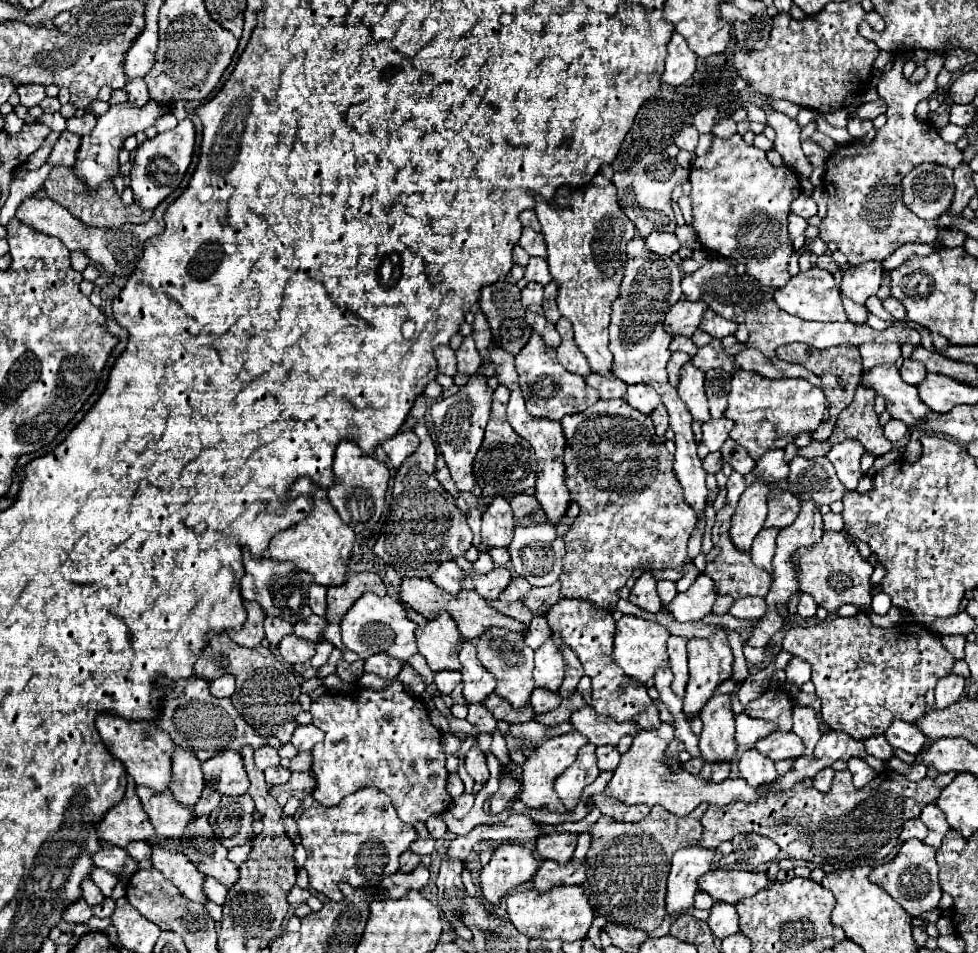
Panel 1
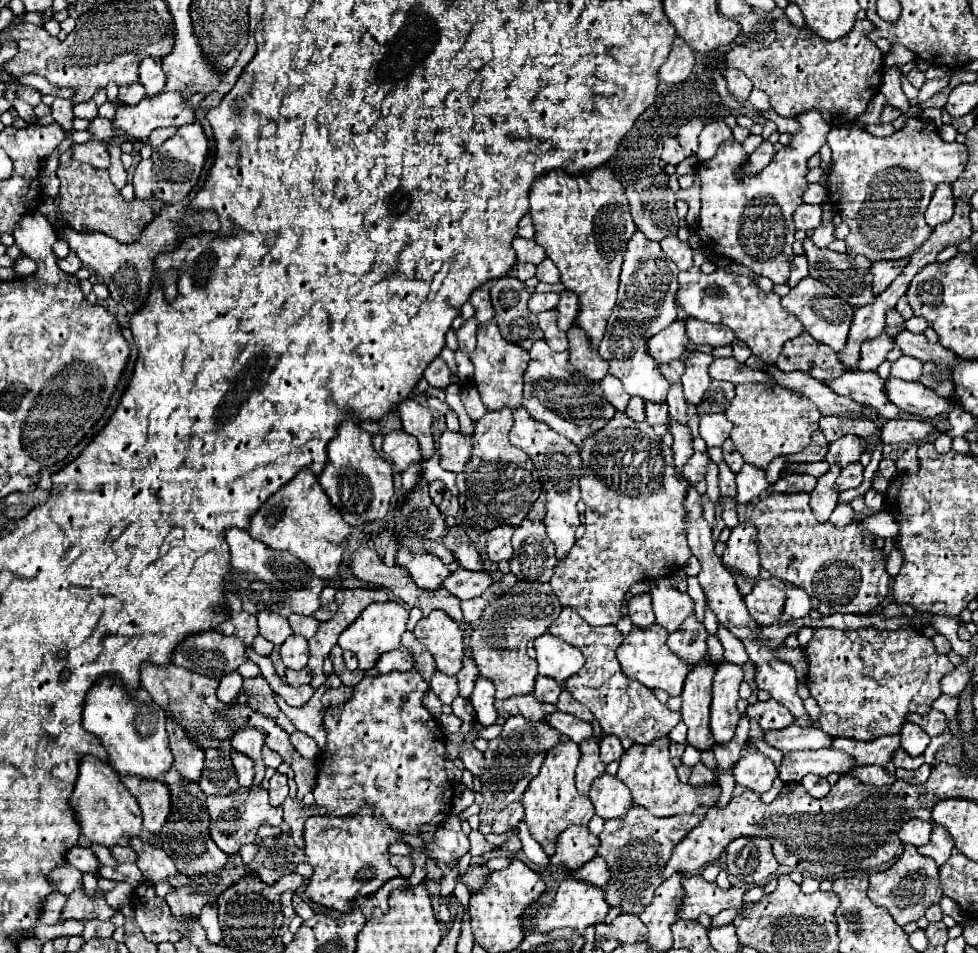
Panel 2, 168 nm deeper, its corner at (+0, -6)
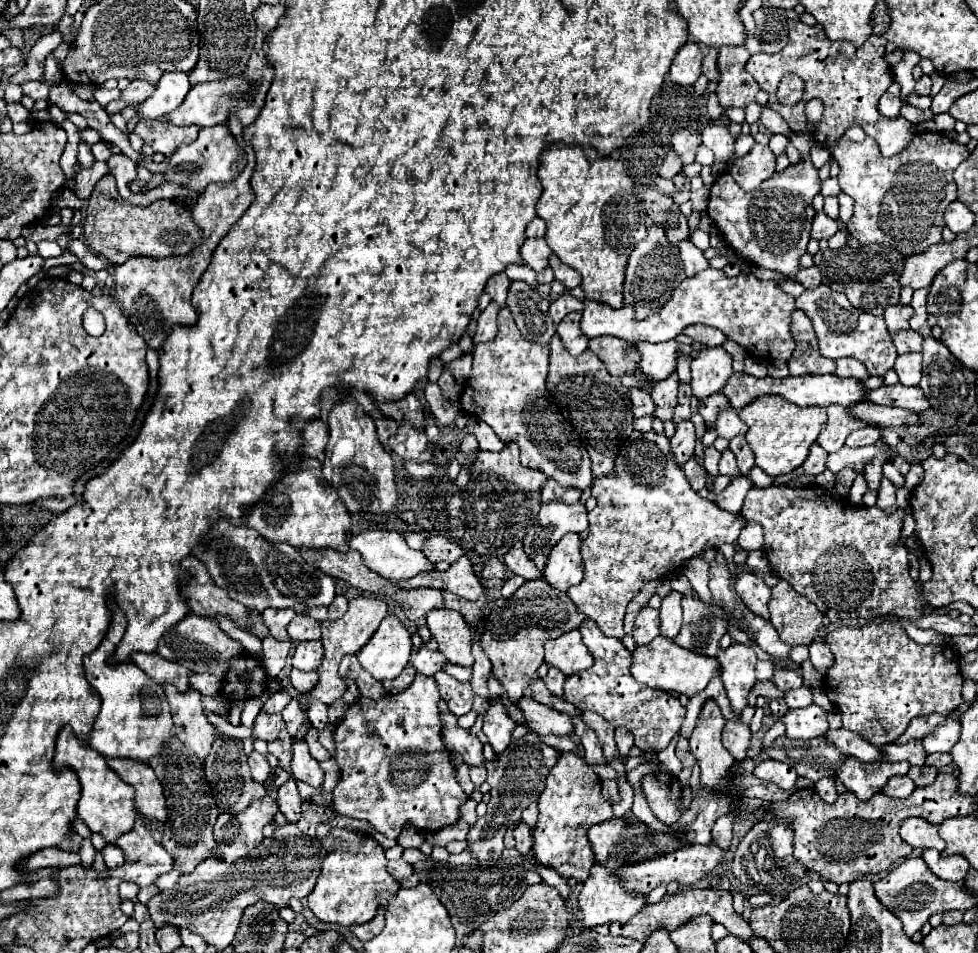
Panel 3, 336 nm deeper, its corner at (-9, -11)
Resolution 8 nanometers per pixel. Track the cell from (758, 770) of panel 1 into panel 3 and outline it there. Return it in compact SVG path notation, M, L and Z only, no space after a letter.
M764 760L754 768L754 776L766 782L776 784L782 790L792 790L796 786L798 774L794 774L794 770L790 770L790 766L786 766L784 762L778 760Z

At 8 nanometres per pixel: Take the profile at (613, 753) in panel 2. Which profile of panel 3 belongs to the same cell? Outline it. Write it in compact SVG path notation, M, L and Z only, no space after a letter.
M616 728L616 746L618 746L618 752L620 752L622 758L628 756L632 744L634 744L632 734L630 734L626 728Z

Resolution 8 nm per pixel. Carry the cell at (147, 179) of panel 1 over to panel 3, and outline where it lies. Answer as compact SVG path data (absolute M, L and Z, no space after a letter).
M226 124L200 128L198 138L186 146L180 146L178 152L174 152L168 158L168 166L162 172L166 182L178 184L186 190L202 192L212 182L230 182L238 176L238 168L244 168L244 156L240 154L240 146L228 132Z

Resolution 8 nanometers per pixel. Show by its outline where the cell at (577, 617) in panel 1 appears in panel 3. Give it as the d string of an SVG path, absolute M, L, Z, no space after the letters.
M592 620L582 622L580 632L584 644L594 656L594 666L566 678L564 700L572 702L578 710L598 712L614 728L618 726L628 728L634 736L634 744L640 750L656 750L656 752L664 750L668 742L678 734L686 716L686 708L672 694L648 688L632 678L630 674L632 652L624 648L622 640L604 636Z

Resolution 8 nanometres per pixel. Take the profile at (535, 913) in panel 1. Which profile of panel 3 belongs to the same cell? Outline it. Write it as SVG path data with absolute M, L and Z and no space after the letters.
M594 864L590 868L590 876L582 882L582 890L578 894L578 908L582 912L582 924L586 928L594 928L598 924L608 922L628 922L640 908L644 906L644 896L630 896L616 880L616 874L604 870L602 866Z

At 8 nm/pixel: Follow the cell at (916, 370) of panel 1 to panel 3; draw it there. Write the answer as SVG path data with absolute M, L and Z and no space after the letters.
M902 354L896 358L894 370L900 376L900 384L904 386L918 386L920 376L922 376L922 354Z

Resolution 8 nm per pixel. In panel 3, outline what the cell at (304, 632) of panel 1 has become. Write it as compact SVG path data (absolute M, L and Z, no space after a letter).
M296 614L294 620L288 626L288 634L292 640L320 640L320 622L304 616L304 614Z

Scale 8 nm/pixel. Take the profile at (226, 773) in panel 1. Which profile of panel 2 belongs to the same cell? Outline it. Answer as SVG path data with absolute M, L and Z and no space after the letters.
M233 751L233 765L237 771L237 779L241 787L251 787L253 785L253 777L255 777L255 769L253 769L253 761L249 761L249 757L245 753Z

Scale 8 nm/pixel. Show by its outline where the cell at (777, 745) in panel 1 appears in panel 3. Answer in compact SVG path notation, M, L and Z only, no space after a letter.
M850 756L838 766L836 780L842 782L860 800L868 800L872 794L882 790L886 778L904 776L908 768L910 768L908 762L874 762L866 766L866 762L858 762L856 758Z

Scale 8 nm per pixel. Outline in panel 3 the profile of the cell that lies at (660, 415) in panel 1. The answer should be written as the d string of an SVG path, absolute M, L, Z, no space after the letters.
M672 374L670 378L658 382L650 392L650 396L656 404L654 416L660 418L662 422L672 420L672 414L676 408L676 390L678 390L678 374Z

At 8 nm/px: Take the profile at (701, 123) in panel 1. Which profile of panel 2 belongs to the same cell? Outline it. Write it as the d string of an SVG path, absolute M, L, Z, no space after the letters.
M691 119L687 125L683 125L677 133L677 141L681 143L683 151L687 157L695 155L697 153L697 137L703 129L703 121L701 119Z

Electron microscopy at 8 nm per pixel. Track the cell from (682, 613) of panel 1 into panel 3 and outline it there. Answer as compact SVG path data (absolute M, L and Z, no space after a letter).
M670 592L668 596L662 598L662 606L660 606L660 634L666 638L674 638L682 626L682 594L680 592Z

